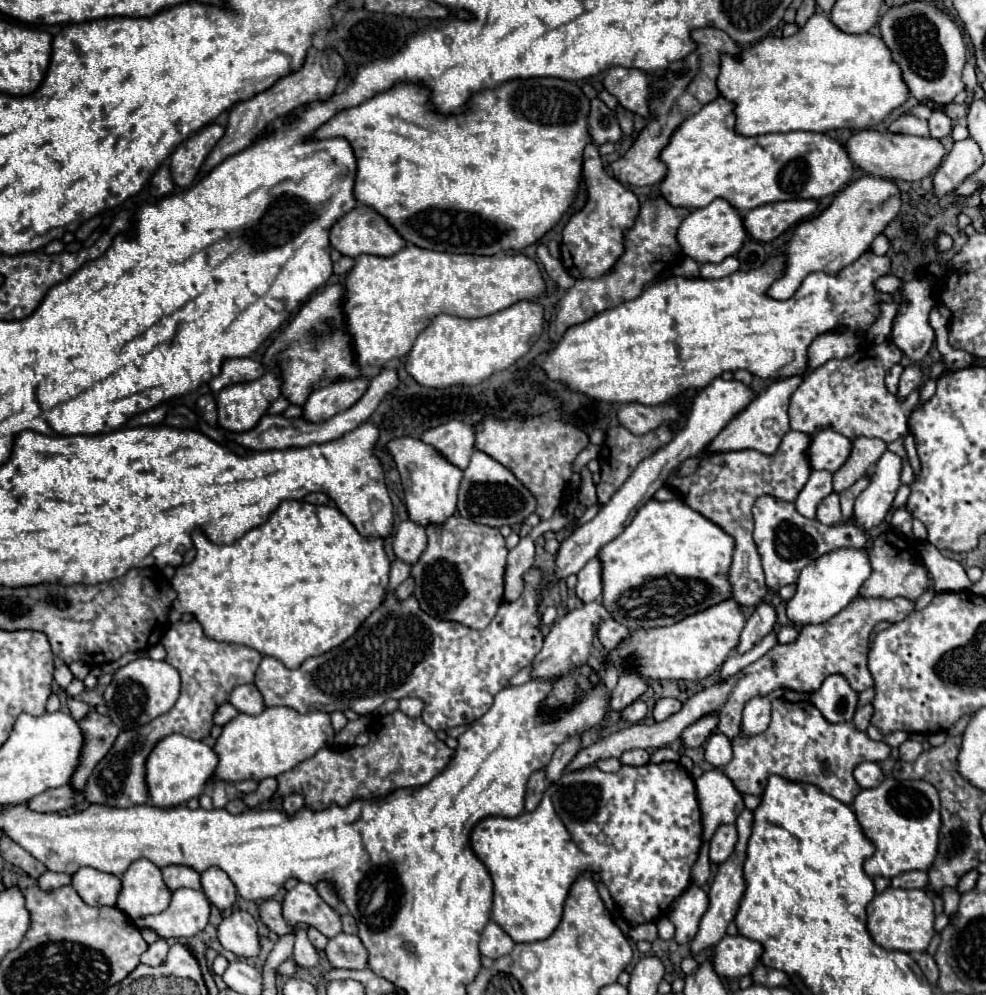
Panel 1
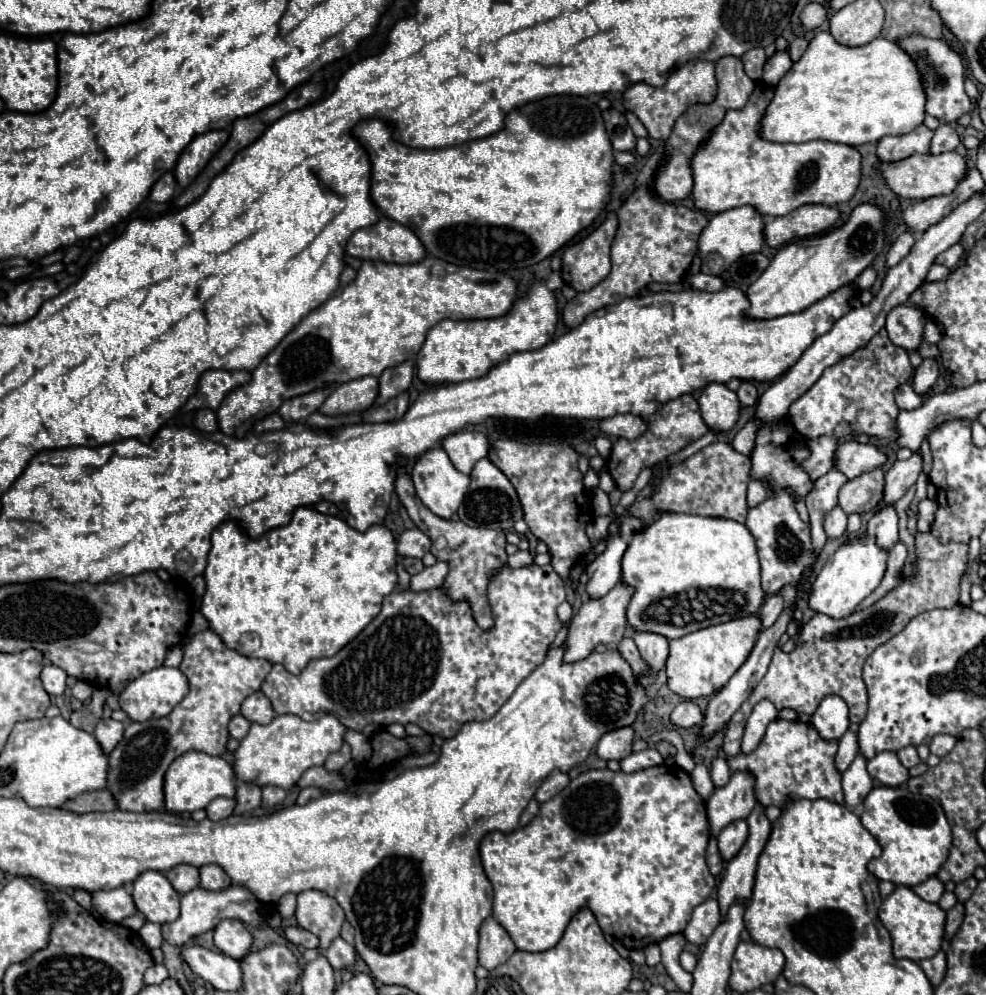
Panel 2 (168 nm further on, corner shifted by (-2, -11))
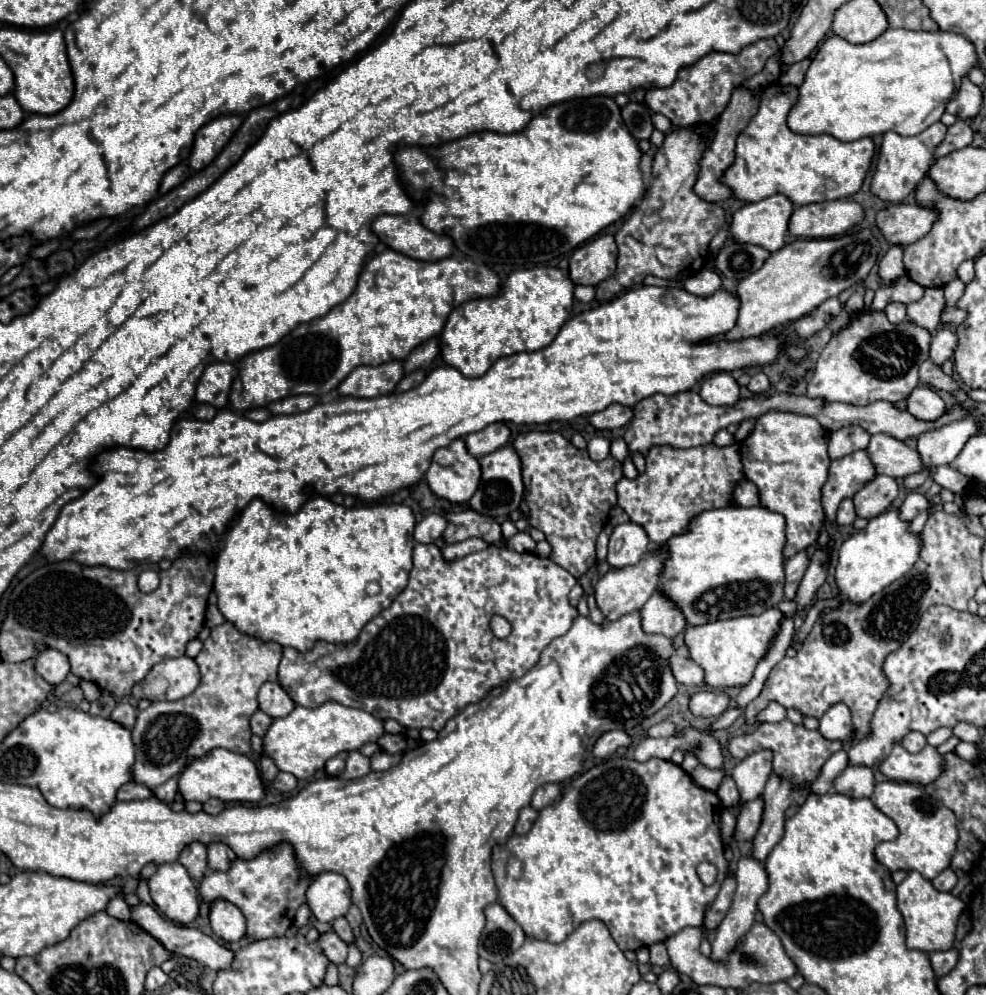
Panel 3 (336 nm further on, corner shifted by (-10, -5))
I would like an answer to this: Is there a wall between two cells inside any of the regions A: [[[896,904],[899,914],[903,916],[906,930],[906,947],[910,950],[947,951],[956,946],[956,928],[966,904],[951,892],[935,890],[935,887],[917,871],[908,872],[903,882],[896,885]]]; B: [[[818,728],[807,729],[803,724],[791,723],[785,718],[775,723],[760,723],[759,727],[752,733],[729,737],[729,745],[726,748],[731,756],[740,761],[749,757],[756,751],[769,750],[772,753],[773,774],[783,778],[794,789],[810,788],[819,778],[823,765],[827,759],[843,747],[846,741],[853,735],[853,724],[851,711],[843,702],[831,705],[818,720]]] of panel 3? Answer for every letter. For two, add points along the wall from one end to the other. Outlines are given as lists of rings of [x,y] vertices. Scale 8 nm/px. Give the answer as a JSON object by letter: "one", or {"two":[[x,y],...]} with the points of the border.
{"A":"one","B":{"two":[[818,728],[825,737],[842,741]]}}

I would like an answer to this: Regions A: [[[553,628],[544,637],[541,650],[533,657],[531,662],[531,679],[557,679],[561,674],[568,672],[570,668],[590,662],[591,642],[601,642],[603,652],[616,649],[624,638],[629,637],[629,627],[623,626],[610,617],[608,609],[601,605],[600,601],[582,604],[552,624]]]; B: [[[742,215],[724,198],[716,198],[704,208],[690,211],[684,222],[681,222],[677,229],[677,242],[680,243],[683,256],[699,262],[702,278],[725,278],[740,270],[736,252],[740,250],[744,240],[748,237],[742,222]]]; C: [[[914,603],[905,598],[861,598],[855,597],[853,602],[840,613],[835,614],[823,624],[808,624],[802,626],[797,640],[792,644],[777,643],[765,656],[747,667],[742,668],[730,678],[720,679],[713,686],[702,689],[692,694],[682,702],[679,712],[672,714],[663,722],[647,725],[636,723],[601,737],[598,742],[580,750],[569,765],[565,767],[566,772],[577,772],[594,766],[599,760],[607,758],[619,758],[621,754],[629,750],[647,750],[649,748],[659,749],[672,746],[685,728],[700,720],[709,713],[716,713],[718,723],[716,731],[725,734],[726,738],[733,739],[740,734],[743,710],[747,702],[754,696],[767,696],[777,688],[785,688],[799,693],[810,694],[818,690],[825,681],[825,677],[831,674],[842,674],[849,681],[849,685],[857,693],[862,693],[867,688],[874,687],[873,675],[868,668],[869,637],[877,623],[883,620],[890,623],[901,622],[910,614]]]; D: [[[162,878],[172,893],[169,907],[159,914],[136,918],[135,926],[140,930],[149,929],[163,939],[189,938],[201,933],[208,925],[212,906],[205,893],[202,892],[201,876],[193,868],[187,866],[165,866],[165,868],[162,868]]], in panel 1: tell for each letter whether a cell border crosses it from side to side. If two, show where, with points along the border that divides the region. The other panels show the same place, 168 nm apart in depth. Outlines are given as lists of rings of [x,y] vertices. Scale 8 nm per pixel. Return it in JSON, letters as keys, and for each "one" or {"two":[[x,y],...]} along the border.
{"A":{"two":[[610,617],[606,617],[595,628],[594,639],[596,641]]},"B":{"two":[[735,255],[728,255],[718,262],[705,262],[701,265]]},"C":"one","D":{"two":[[201,891],[191,887],[179,887],[172,893]]}}

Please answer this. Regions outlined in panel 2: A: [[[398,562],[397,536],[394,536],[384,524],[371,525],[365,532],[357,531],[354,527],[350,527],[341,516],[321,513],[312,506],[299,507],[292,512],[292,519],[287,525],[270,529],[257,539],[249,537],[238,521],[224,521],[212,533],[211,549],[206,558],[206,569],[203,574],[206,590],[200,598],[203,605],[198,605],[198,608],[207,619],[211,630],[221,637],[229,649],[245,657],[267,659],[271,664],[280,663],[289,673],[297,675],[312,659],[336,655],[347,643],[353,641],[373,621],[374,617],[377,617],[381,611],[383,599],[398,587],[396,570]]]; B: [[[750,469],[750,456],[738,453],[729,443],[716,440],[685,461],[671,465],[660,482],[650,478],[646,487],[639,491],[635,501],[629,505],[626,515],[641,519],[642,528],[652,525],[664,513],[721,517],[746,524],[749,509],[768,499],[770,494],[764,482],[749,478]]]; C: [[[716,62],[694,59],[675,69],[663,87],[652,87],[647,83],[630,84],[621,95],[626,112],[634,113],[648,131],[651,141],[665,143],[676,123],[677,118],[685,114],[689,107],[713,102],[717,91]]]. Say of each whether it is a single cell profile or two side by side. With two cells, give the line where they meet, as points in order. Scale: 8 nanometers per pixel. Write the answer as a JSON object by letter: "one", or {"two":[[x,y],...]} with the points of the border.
{"A":"one","B":{"two":[[751,480],[746,486],[745,494],[746,505],[749,508]]},"C":"one"}

